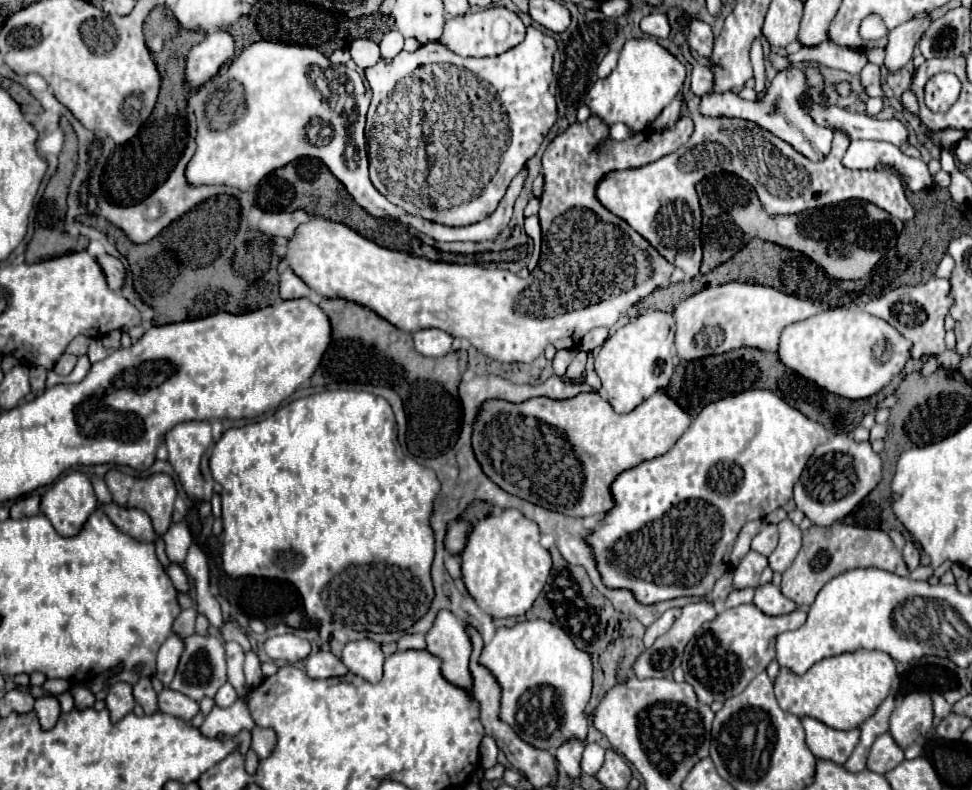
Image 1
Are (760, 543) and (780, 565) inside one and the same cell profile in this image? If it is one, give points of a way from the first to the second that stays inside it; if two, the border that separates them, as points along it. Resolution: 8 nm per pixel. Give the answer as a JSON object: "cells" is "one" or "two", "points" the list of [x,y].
{"cells":"two","points":[[767,558],[772,554],[772,551],[774,551],[774,549],[778,546],[779,531],[777,528],[777,524]]}

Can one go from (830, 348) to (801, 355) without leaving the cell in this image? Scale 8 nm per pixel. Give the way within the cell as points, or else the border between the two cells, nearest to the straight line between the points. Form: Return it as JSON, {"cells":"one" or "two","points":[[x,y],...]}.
{"cells":"one","points":[[815,346]]}

